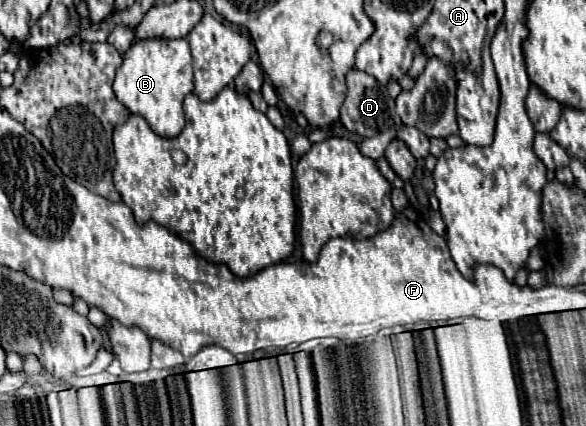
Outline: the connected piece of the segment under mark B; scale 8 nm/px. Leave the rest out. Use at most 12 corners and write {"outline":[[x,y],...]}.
{"outline":[[186,39],[134,41],[116,99],[160,137],[184,129]]}

